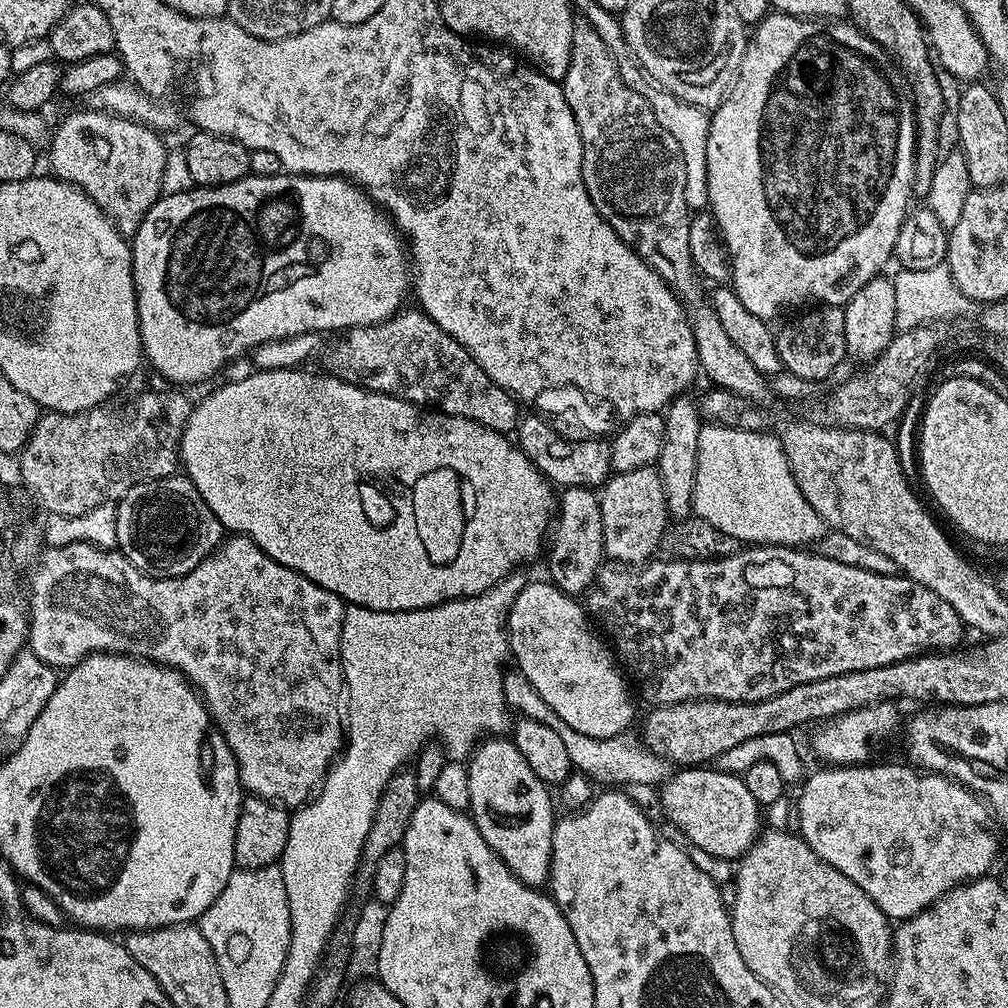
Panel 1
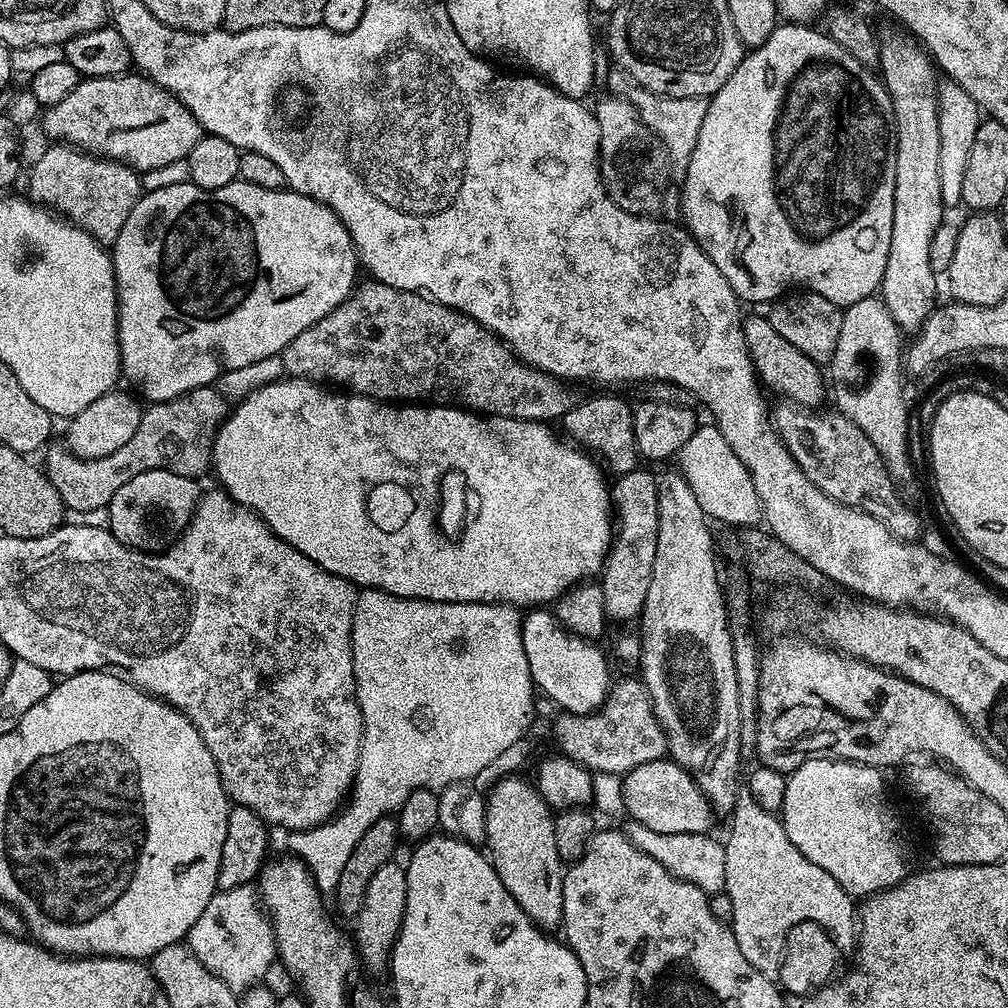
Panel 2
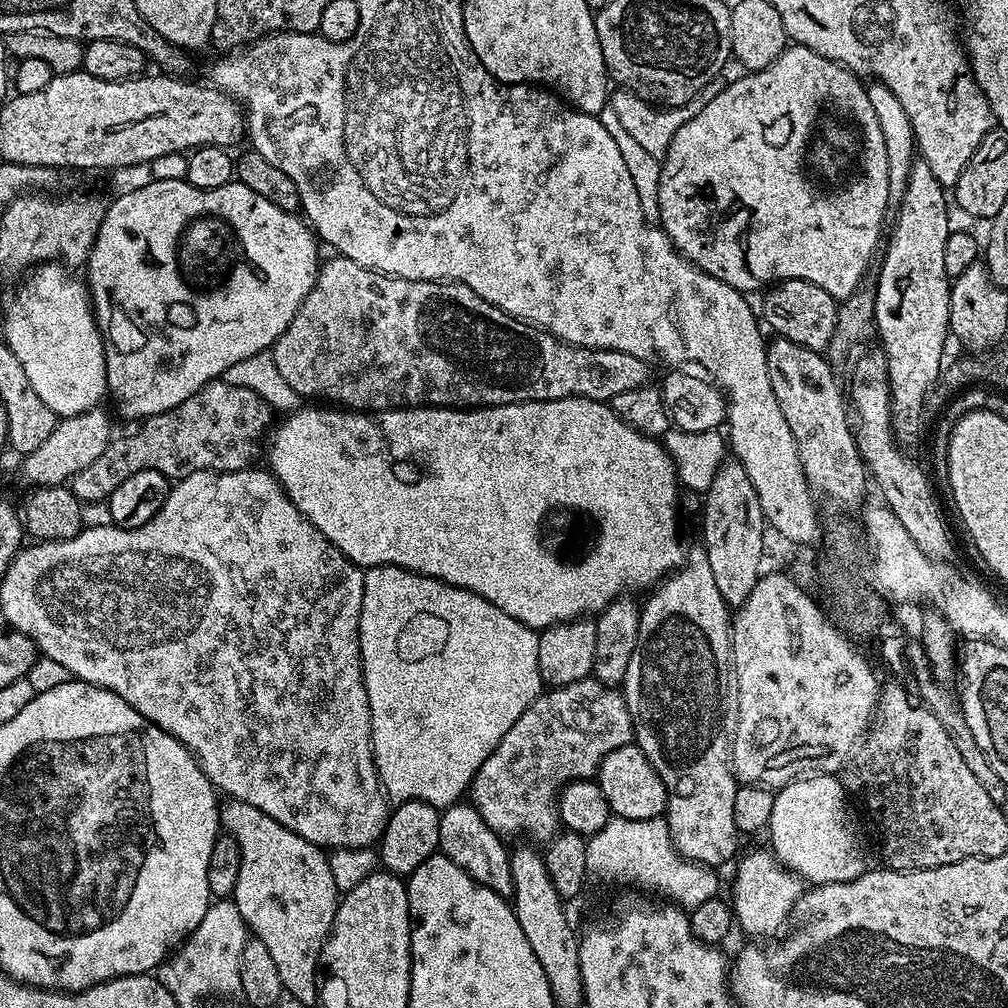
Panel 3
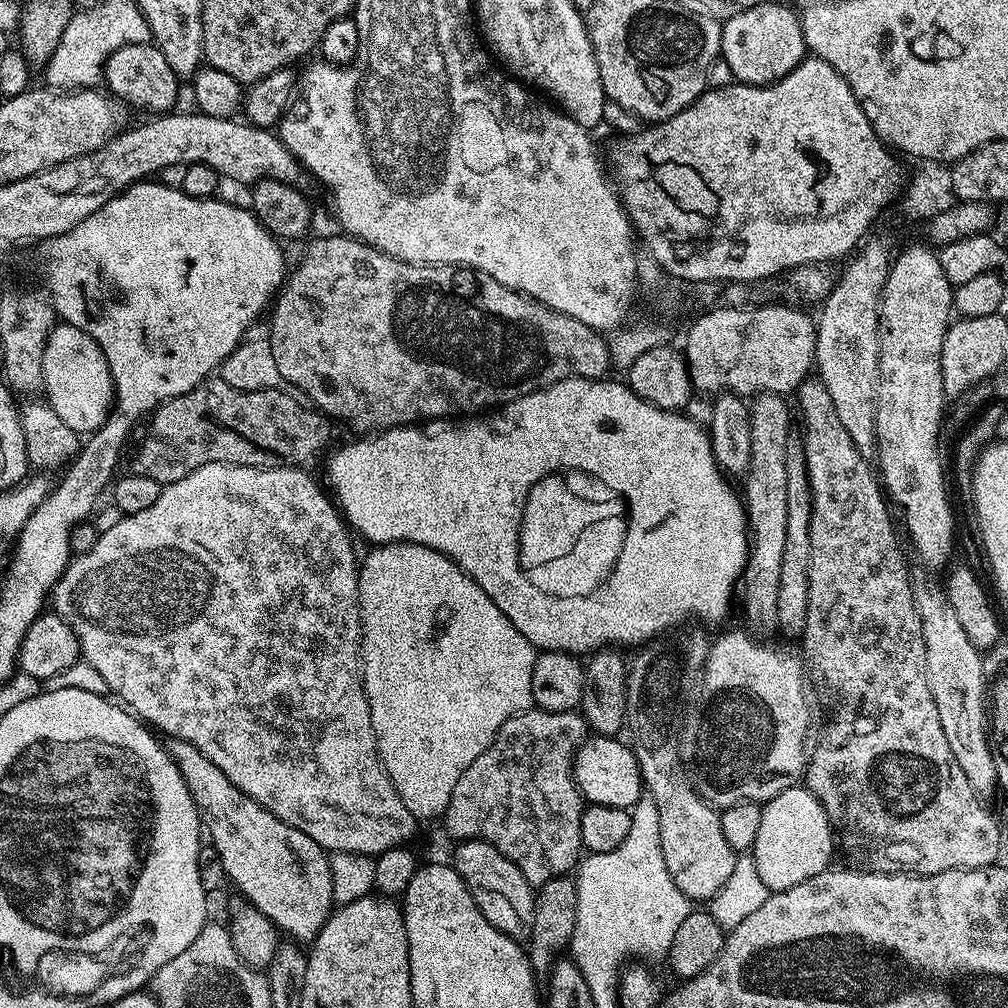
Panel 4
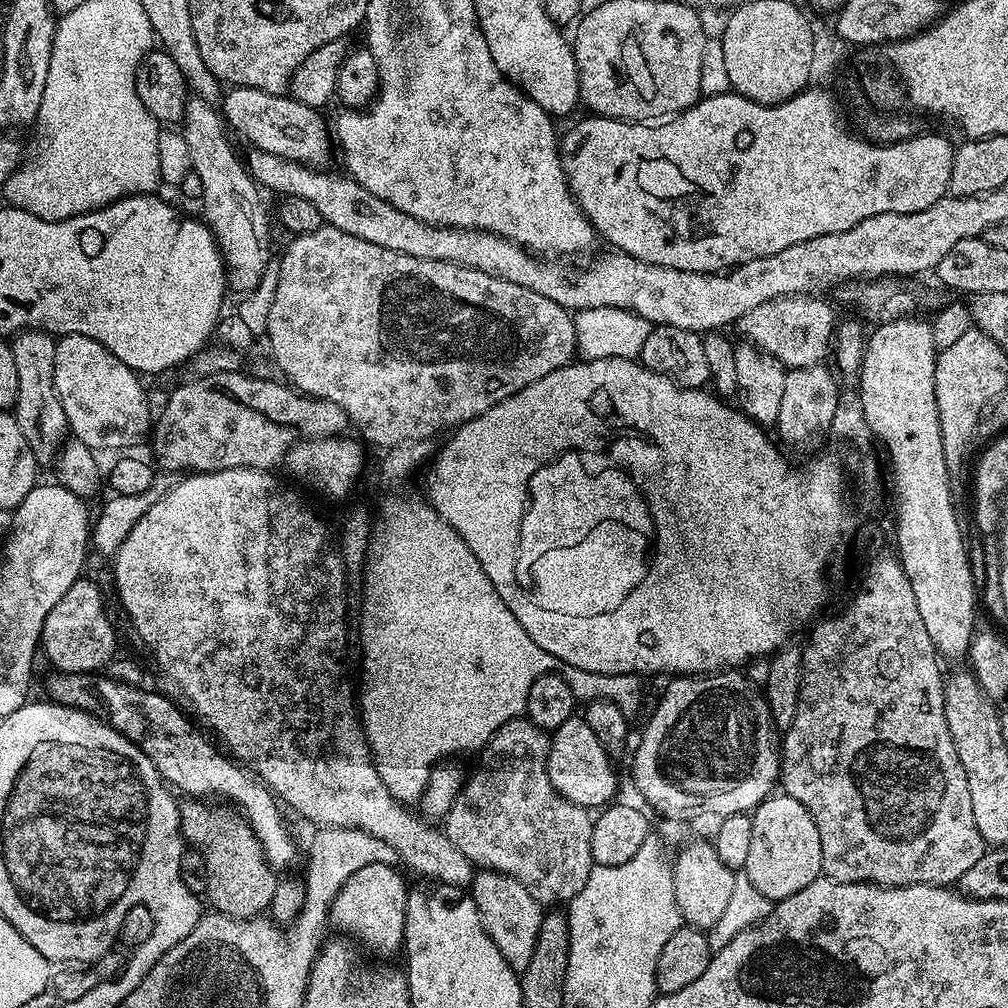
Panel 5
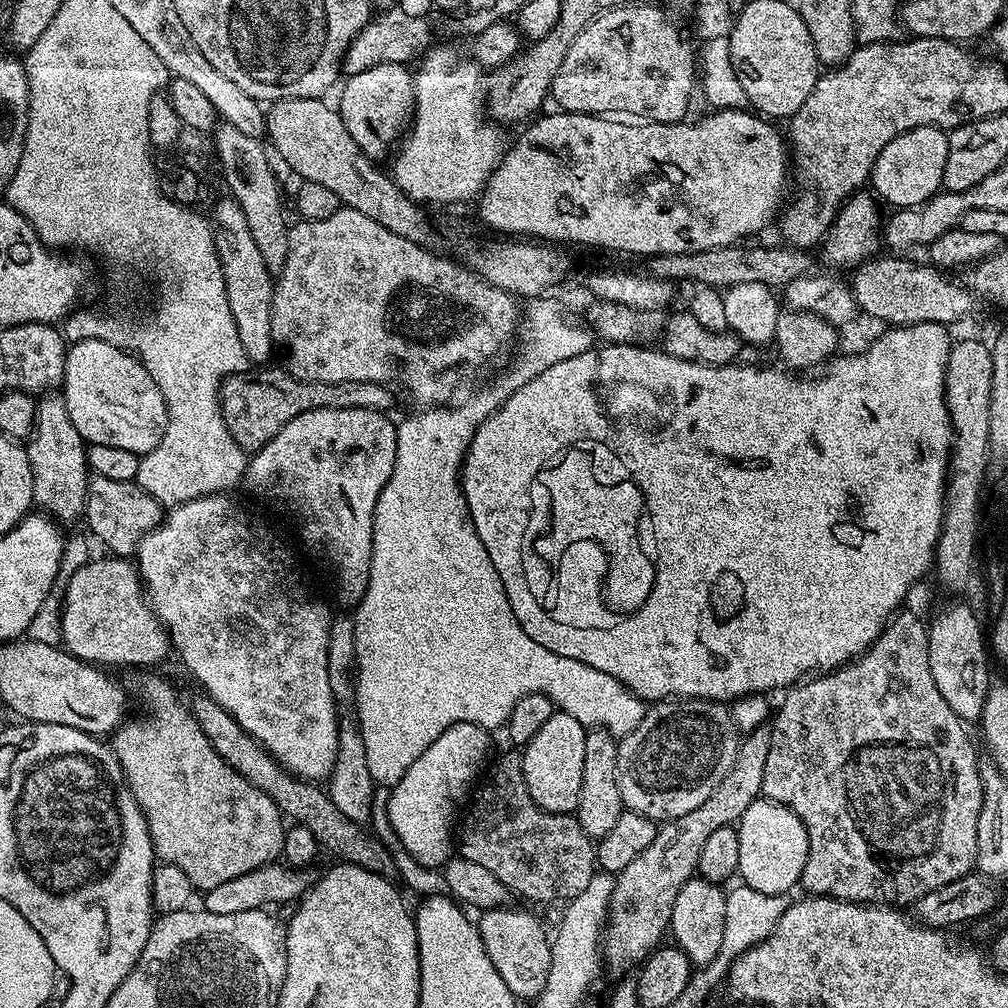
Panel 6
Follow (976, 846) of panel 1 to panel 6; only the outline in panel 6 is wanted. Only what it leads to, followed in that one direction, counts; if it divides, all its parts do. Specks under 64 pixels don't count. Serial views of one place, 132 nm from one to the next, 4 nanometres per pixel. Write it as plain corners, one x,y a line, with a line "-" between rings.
761,798
746,808
745,813
737,821
736,829
739,834
738,874
745,885
764,894
785,895
789,893
790,888
800,884
800,875
806,866
806,858
808,857
808,835
806,834
806,826
802,826
798,814
794,814
790,809
782,807
772,800

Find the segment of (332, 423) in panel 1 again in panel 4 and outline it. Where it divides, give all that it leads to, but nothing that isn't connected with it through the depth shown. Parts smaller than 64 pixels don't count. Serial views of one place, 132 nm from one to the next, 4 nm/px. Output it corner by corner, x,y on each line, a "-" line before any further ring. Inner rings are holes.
571,376
565,380
554,382
545,388
540,388
537,392
531,392
522,398
511,400
509,404
503,405
499,410
492,410
487,414
476,414
471,418
426,420
415,426
386,428
375,434
361,435
359,438
356,438
360,440
352,440
349,444
342,445
341,448
329,458
328,484
332,487
333,493
331,492
331,495
338,505
339,511
342,513
347,527
351,529
353,533
361,532
361,534
369,540
367,542
369,545
417,544
418,546
426,546
430,550
438,550
443,556
449,556
455,564
460,565
461,570
467,572
471,580
478,582
478,586
482,586
482,590
486,590
486,594
494,602
494,606
498,606
498,610
502,610
502,614
506,614
506,618
510,618
510,622
514,622
516,629
518,629
518,631
532,643
532,647
537,650
570,652
577,658
584,658
593,652
599,652
601,648
607,648
609,646
624,646
620,644
636,644
635,646
643,646
657,639
661,634
667,634
673,630
679,629
689,622
699,622
704,626
716,624
719,620
727,618
728,607
732,604
732,591
734,591
735,588
737,591
738,585
741,583
744,575
744,568
747,566
749,524
745,513
745,505
742,503
739,495
736,497
735,490
727,484
729,481
726,479
719,465
716,464
715,456
711,452
711,438
703,427
700,429
690,417
684,416
688,414
685,414
683,411
667,412
658,406
648,404
642,398
638,398
638,394
634,394
627,383
620,381
619,384
618,381
612,379
613,378
601,378
599,380
587,380
586,378
-
536,592
545,592
546,595
552,596
552,604
536,604

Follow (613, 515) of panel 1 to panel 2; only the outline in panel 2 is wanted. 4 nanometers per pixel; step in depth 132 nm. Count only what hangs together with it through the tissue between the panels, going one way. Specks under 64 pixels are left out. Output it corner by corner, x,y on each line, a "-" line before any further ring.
643,470
625,472
617,475
615,480
610,488
614,505
614,535
598,583
604,595
605,617
624,624
627,620
635,621
643,612
646,593
650,590
654,553
658,551
658,490
657,477

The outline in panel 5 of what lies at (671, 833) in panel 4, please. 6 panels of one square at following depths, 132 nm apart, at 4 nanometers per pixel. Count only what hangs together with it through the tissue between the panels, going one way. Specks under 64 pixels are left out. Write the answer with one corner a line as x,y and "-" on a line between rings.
692,840
671,861
674,898
677,899
683,923
690,928
709,930
725,913
733,893
737,873
718,858
714,846
707,840

